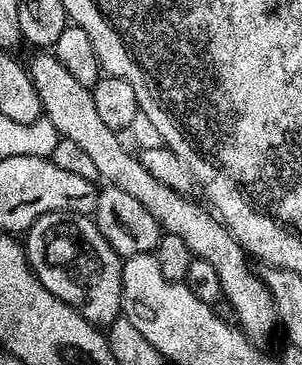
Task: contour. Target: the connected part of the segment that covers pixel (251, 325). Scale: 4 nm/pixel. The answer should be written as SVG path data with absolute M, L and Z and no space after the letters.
M52 52L34 53L37 54L27 61L29 77L35 83L35 91L39 91L44 120L52 123L58 138L76 143L95 162L95 171L102 182L105 180L112 188L127 191L127 195L139 199L139 203L143 203L143 207L155 215L165 233L179 235L186 241L193 257L207 259L207 263L215 267L219 283L223 283L223 298L232 306L237 315L236 324L249 336L250 341L261 343L264 337L271 336L273 328L277 329L279 325L276 304L262 278L249 270L250 258L233 234L204 204L196 205L192 196L176 193L171 191L171 187L159 183L159 179L147 172L134 154L132 157L125 150L119 134L111 131L111 127L107 127L95 111L95 99L90 86L78 83Z

